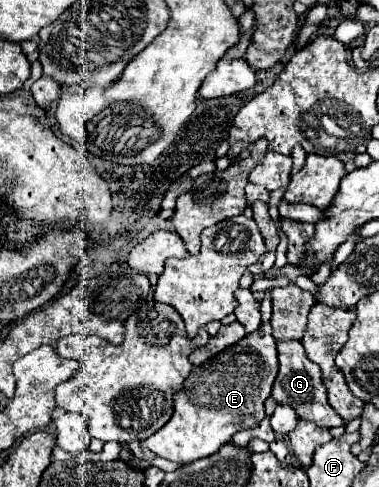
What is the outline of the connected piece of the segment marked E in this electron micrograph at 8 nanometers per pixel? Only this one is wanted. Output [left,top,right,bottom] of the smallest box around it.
[141,317,277,465]

